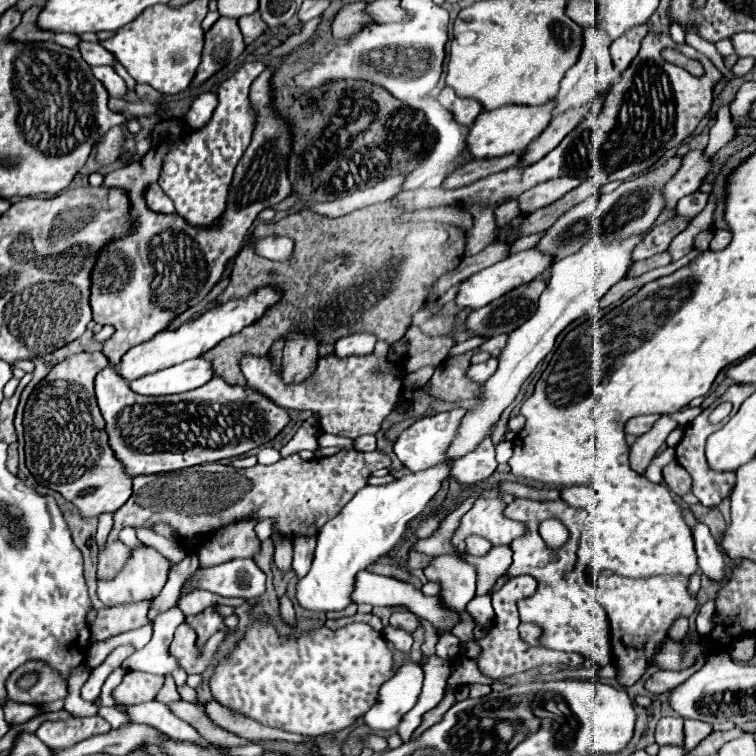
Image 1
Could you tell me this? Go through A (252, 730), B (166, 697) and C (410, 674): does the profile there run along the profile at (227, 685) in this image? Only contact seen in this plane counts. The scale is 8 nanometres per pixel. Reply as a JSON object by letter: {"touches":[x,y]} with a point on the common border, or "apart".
{"A":{"touches":[259,722]},"B":"apart","C":{"touches":[378,692]}}

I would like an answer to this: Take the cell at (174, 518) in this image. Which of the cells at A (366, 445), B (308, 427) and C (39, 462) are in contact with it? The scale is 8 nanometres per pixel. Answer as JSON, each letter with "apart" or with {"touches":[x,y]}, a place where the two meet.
{"A":{"touches":[364,451]},"B":{"touches":[289,455]},"C":{"touches":[129,496]}}

